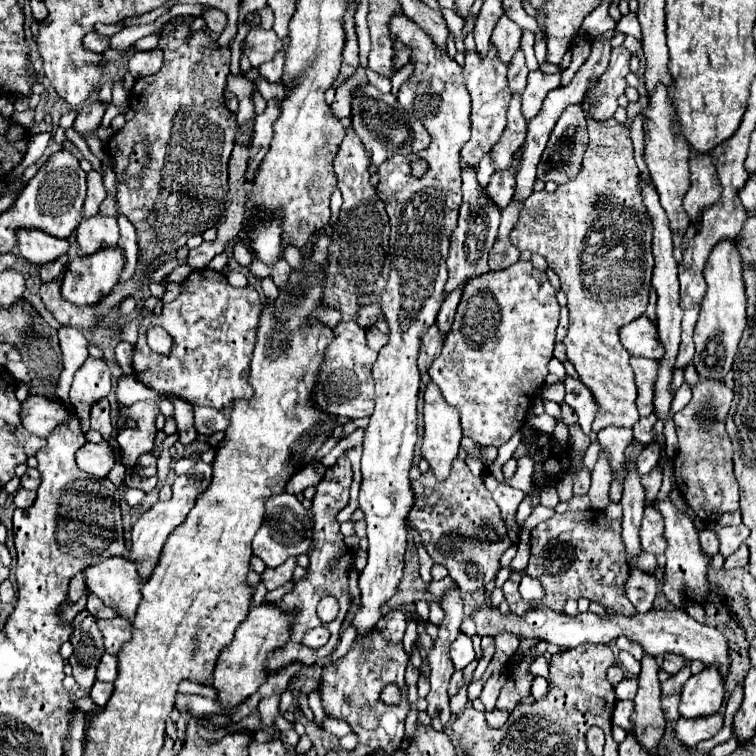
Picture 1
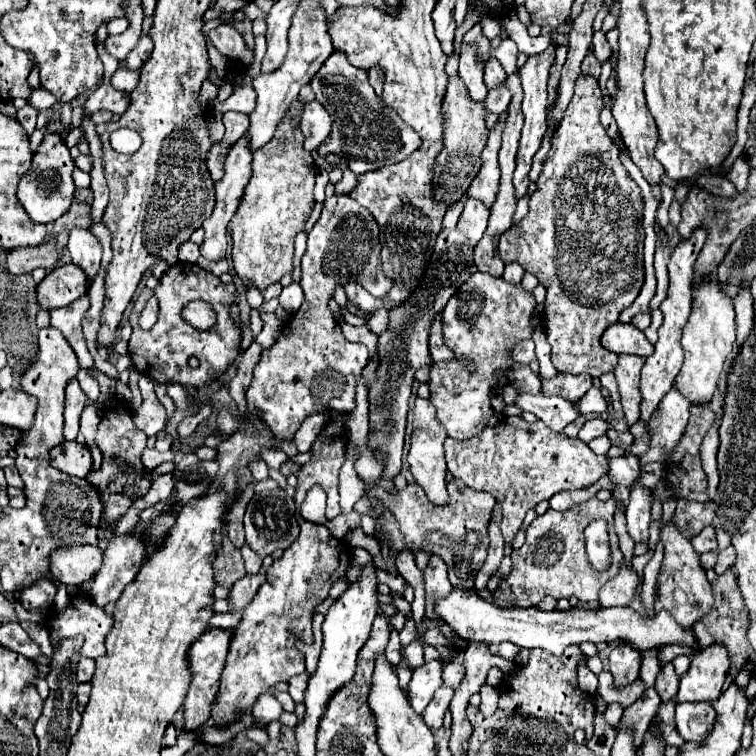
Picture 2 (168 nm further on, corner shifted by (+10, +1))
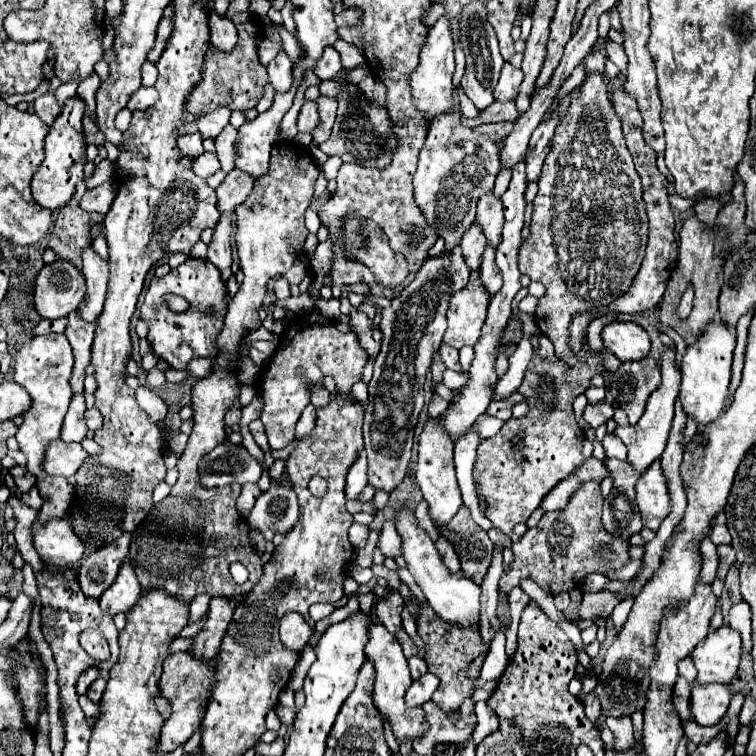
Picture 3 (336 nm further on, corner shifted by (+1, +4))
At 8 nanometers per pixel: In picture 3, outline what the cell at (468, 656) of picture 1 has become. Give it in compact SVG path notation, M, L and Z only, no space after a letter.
M431 672L423 674L419 680L415 680L407 688L405 704L409 704L409 706L423 706L425 702L431 700L431 696L433 696L437 686L439 686L439 678L435 674L431 674Z

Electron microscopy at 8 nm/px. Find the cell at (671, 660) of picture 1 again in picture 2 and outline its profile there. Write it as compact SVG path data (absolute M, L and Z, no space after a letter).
M662 663L660 667L660 673L658 673L658 679L656 679L656 689L658 689L658 695L662 699L662 703L668 703L668 701L676 701L676 691L678 691L678 675L674 673L674 665L672 663Z

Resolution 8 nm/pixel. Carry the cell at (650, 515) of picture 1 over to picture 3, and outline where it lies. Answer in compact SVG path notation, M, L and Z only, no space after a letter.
M655 460L637 480L637 504L641 510L643 526L657 530L663 518L669 514L671 504L669 504L669 494L667 494L667 484L659 466L659 460Z

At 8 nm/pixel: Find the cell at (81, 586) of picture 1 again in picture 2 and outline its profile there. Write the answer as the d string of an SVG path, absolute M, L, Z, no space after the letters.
M42 579L42 581L36 581L34 585L30 585L22 591L20 603L24 609L50 607L54 601L54 595L56 595L56 587L48 579Z

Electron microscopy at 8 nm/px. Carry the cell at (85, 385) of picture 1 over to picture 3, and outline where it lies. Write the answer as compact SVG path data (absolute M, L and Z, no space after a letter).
M75 394L69 406L69 412L65 416L63 422L63 432L61 432L61 440L65 442L81 442L87 434L87 424L83 420L87 406L85 406L85 394Z

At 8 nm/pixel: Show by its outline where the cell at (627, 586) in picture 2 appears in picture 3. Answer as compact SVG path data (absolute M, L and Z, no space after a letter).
M601 590L597 594L583 594L583 602L577 610L579 618L609 618L613 608L619 604L619 594Z

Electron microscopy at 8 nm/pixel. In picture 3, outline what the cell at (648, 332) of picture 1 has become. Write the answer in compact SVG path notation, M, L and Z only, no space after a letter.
M613 322L603 328L603 346L621 362L641 360L651 350L649 334L635 322Z

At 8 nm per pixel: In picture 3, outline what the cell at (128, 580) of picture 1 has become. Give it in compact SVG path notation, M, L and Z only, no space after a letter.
M51 520L51 522L33 522L33 544L39 552L41 560L63 572L63 568L75 568L85 556L85 542L73 532L67 520Z

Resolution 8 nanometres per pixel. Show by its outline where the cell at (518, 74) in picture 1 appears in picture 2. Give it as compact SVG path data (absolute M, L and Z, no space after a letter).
M502 85L498 89L488 91L484 107L486 107L486 111L500 115L500 113L504 113L508 109L508 103L510 103L510 91L508 91L508 87Z

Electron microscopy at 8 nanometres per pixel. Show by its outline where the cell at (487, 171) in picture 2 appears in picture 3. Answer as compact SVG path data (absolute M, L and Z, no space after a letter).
M487 192L479 198L477 204L477 222L481 224L487 240L491 244L499 244L501 228L503 228L503 202L493 192Z

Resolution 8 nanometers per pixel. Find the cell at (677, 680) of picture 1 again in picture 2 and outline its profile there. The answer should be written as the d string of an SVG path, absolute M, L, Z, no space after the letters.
M650 687L650 689L646 689L642 693L642 697L634 705L630 705L628 709L624 709L618 727L626 727L626 729L630 729L634 733L634 747L636 749L642 745L642 737L648 731L652 717L658 713L660 703L662 701L658 699L656 689Z

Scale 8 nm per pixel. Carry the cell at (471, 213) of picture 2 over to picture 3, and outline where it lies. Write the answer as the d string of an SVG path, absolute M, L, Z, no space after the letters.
M473 224L467 234L463 234L461 240L461 248L463 248L463 256L467 258L467 264L471 270L477 270L481 264L481 254L487 246L487 240L483 240L483 234L479 232L479 226Z

